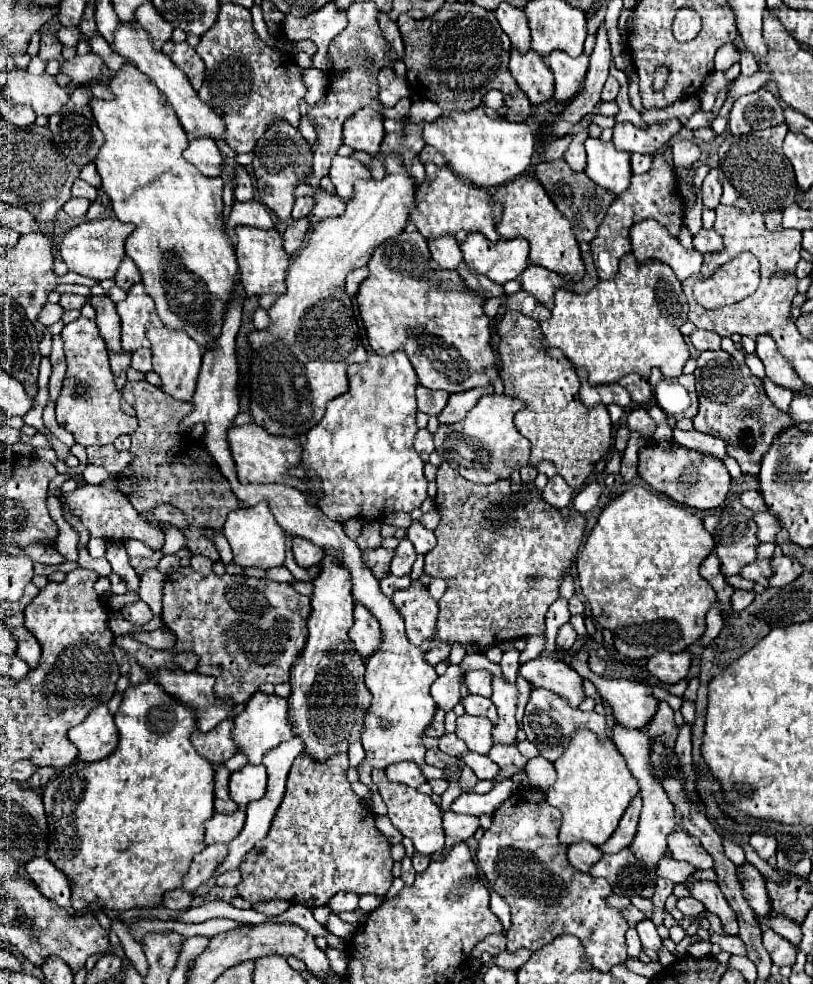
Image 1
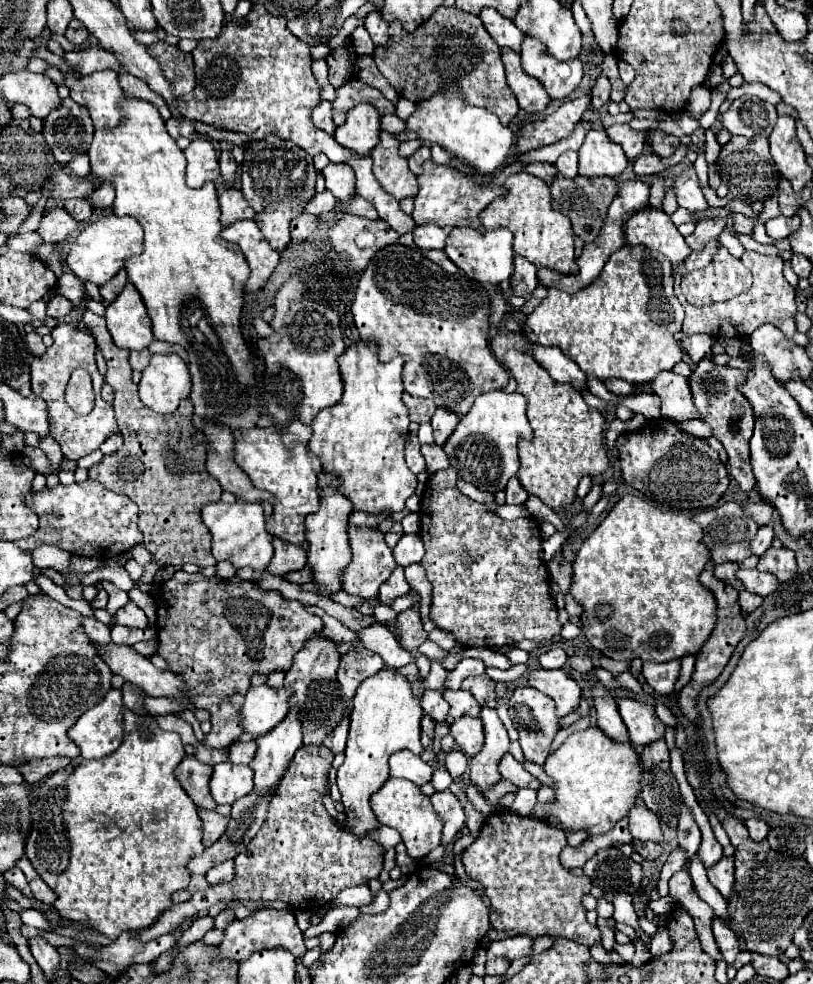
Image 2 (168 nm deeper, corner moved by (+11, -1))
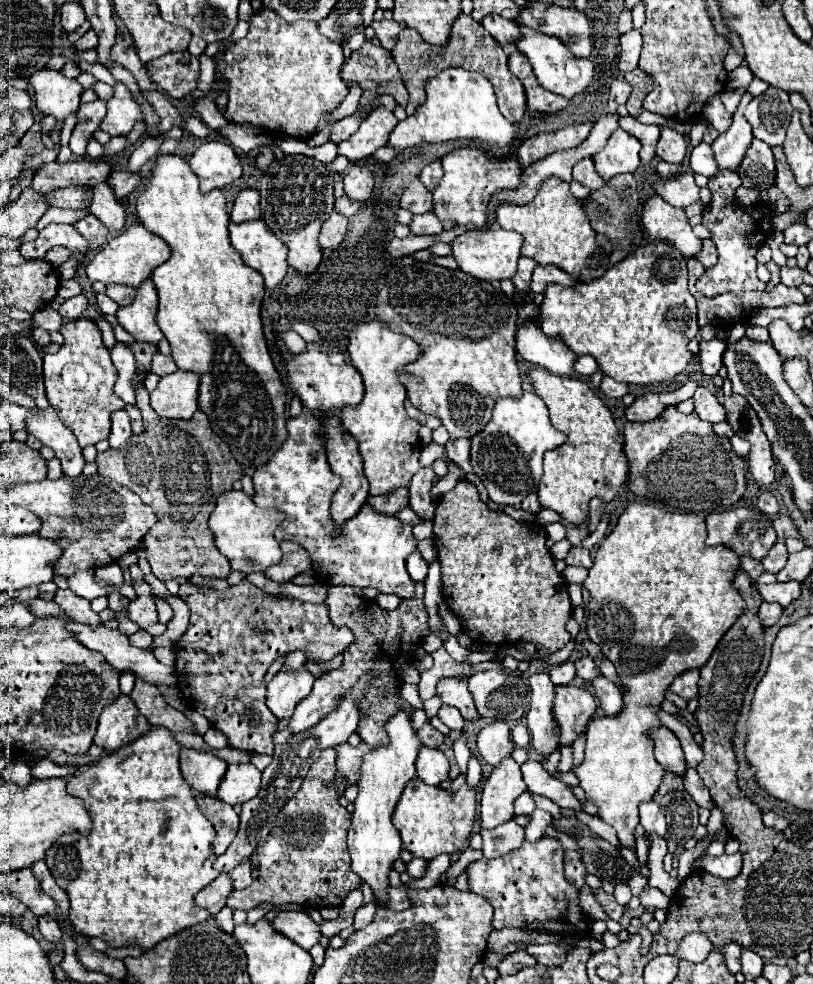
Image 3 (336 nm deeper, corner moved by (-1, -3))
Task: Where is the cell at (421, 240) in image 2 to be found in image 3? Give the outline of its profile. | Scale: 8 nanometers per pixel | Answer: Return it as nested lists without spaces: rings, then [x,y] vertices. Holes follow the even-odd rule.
[[[422,213],[414,215],[410,221],[410,233],[412,235],[438,235],[442,231],[440,219],[436,219],[436,213]]]

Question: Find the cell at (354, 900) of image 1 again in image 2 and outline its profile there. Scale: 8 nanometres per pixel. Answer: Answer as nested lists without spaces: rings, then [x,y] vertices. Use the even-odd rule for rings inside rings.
[[[360,885],[360,887],[348,887],[342,889],[336,899],[332,899],[328,903],[328,907],[342,907],[342,905],[352,905],[352,907],[362,907],[362,905],[370,905],[372,903],[372,893],[368,885]]]

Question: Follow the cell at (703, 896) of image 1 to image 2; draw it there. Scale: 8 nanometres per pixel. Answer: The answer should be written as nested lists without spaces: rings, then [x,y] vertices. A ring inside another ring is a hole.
[[[714,917],[712,921],[712,931],[714,931],[714,939],[722,951],[722,957],[728,961],[728,965],[734,963],[736,955],[740,953],[740,947],[738,947],[738,941],[736,941],[736,935],[732,933],[732,929],[726,927],[726,923],[718,917]]]

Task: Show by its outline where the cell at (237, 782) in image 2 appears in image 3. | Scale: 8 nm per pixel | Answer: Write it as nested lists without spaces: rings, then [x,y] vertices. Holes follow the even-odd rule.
[[[252,763],[228,765],[228,771],[218,787],[218,797],[228,805],[242,805],[256,797],[262,773]]]

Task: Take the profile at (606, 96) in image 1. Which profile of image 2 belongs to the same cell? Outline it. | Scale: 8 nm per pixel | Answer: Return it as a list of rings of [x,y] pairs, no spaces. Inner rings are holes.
[[[600,75],[598,79],[596,79],[596,85],[594,85],[594,89],[592,89],[592,107],[594,109],[600,109],[606,101],[608,101],[608,97],[610,97],[610,81],[606,79],[606,75]]]

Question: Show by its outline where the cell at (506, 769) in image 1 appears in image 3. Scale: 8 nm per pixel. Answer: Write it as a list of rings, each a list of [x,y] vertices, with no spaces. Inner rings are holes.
[[[526,761],[526,763],[522,765],[522,775],[524,775],[524,781],[526,781],[530,793],[548,797],[548,799],[554,801],[558,807],[582,811],[582,803],[574,797],[572,787],[568,787],[568,785],[562,783],[560,779],[552,777],[540,763],[536,763],[536,761]]]

